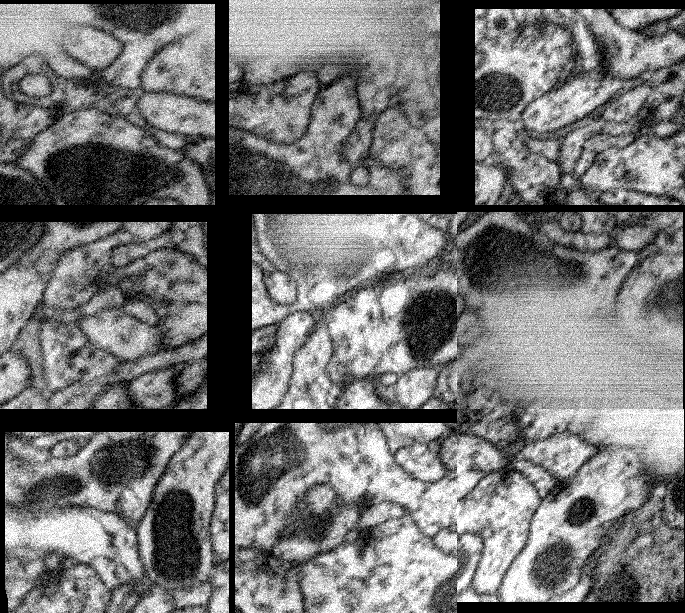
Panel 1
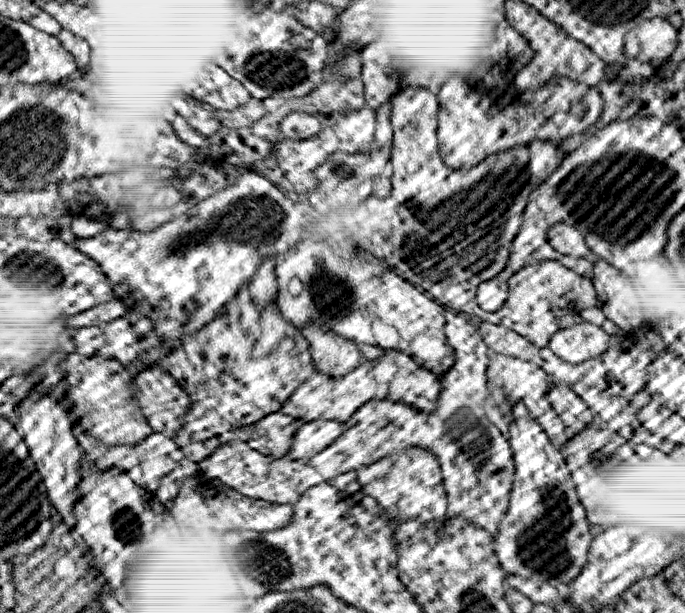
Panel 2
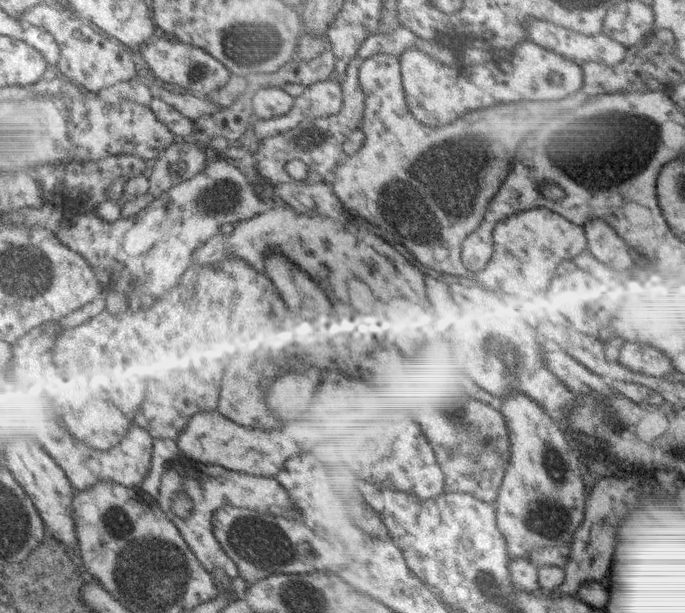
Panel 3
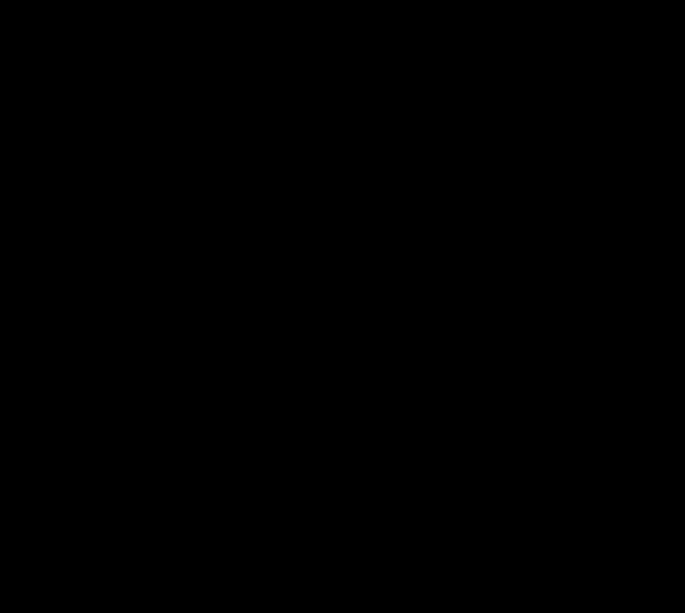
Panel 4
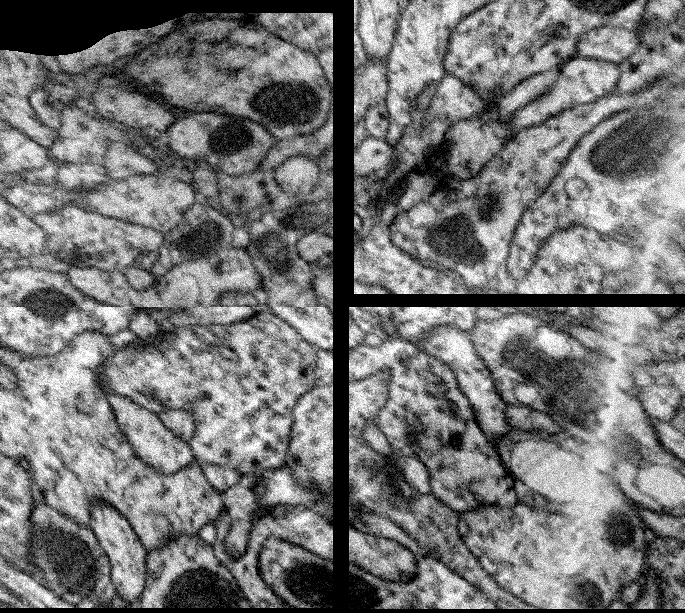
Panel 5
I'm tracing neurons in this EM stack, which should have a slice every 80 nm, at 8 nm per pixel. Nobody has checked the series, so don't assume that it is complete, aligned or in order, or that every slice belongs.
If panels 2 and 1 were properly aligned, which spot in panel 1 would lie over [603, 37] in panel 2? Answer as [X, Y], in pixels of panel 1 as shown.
[138, 47]

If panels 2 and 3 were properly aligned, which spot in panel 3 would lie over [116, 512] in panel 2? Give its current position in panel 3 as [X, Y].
[106, 511]

